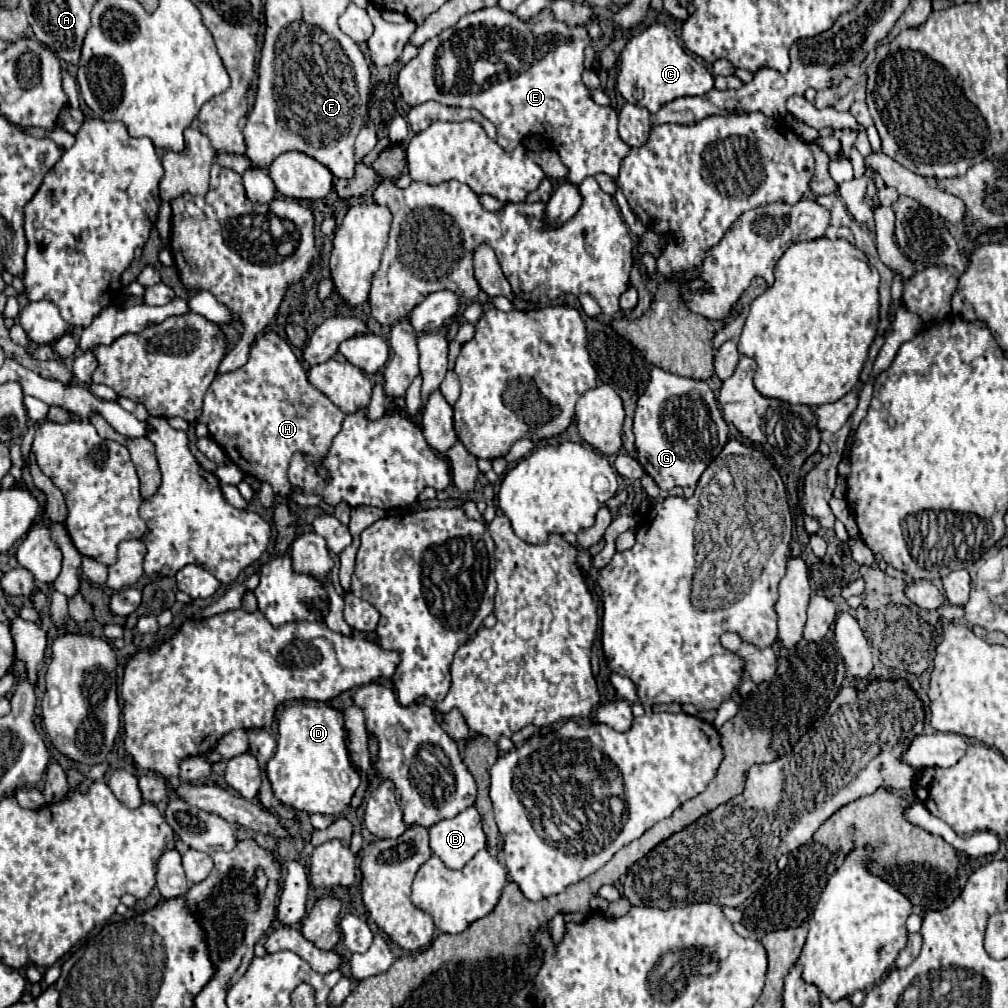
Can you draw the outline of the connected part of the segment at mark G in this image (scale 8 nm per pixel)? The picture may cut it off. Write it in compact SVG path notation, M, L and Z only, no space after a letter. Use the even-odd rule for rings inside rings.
M652 367L648 387L636 403L634 435L638 463L660 489L668 491L676 485L696 487L704 469L718 457L722 445L726 445L730 427L724 421L716 395L708 383Z

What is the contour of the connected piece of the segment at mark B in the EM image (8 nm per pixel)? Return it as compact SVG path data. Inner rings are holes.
M474 807L460 811L454 819L438 821L428 831L432 853L450 869L462 869L480 849L486 849L486 835Z

